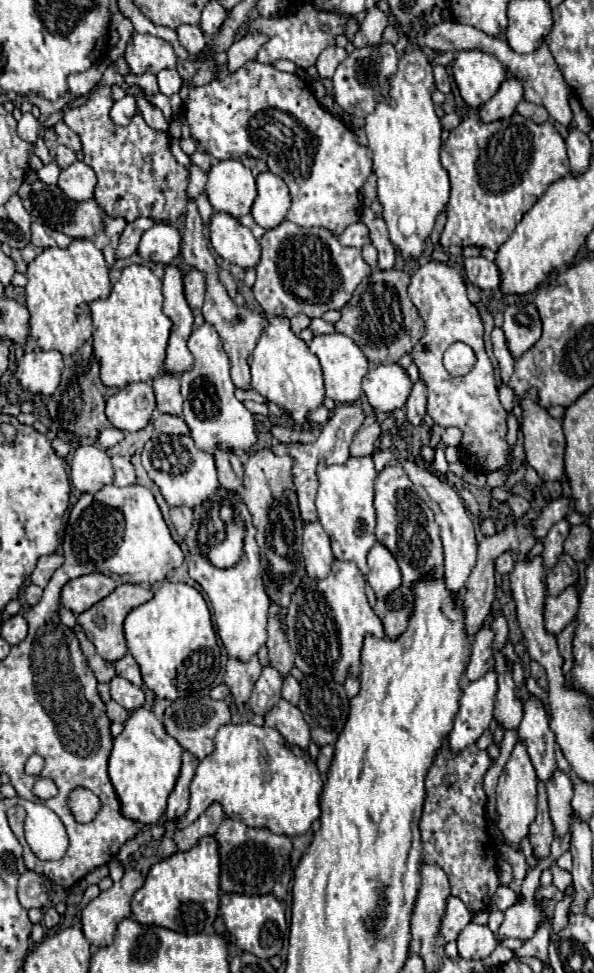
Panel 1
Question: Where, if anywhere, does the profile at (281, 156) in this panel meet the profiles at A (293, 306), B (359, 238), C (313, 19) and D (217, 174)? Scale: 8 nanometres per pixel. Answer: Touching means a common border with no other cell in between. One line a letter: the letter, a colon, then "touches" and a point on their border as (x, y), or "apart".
A: touches (312, 226)
B: touches (348, 226)
C: touches (262, 62)
D: touches (226, 158)

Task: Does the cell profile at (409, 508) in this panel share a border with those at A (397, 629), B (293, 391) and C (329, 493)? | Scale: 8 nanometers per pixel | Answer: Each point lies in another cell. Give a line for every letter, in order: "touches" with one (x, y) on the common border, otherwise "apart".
A: touches (406, 585)
B: apart
C: touches (374, 508)

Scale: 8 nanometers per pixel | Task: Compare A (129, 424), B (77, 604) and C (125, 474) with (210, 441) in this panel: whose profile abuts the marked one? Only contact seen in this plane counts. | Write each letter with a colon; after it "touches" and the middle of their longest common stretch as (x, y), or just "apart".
A: apart
B: apart
C: apart

